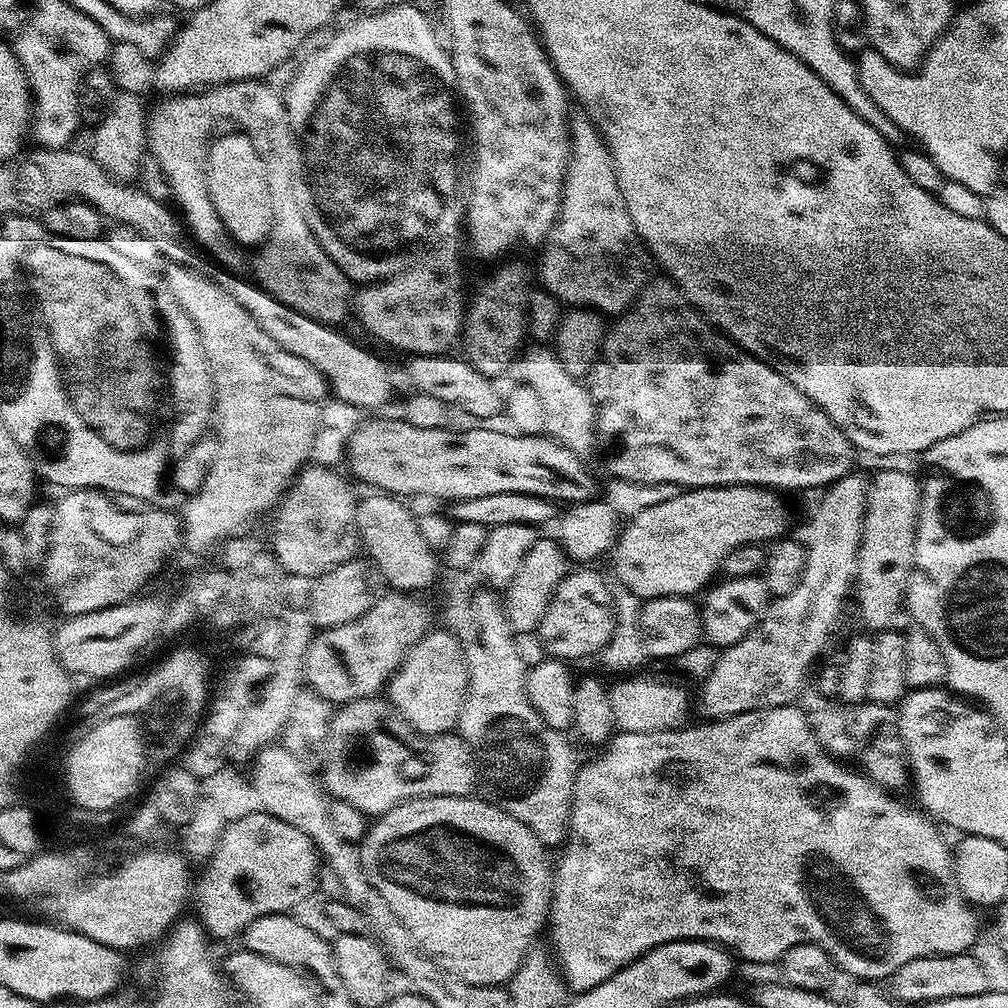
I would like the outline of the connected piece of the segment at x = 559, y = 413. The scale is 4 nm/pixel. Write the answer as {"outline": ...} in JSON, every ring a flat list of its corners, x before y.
{"outline":[[532,346,515,361,515,371,520,371,519,383,530,386,542,405,542,414,546,417,544,432,566,446,575,456,588,458,596,448,598,433,596,430,596,403,588,393,587,383,572,376,566,366,557,358,555,351,548,346]]}

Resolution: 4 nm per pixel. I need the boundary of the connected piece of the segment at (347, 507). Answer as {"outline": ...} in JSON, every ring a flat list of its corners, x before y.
{"outline":[[305,466,296,473,290,487,275,509,270,552,289,577,315,578,353,559,358,552,356,505,358,495,336,473,335,467]]}

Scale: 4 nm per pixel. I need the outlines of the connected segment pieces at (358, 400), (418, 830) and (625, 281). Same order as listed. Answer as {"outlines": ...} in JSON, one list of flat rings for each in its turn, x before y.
{"outlines":[[[228,270,215,273,217,284,230,294,240,306,258,322,258,330,270,334,282,350,294,354,294,358,302,358,302,362,310,362,314,370,324,375,331,395,342,402,350,402,350,406,358,406,361,410,380,408,392,396,392,380,388,377,388,368,368,348,355,344,348,336,343,336,339,327,323,324,274,298,268,291,251,279,243,280,240,274]],[[417,796,415,800,406,800,402,804,396,804,389,812,382,816,375,817,374,823,365,832,362,843,359,845,362,866,374,882,374,890,386,898,386,903,394,914,410,930,417,946,435,962,442,966,454,978,462,978,462,982,471,984,481,984,482,986,504,986,512,979,513,974,518,970,524,955,529,948,537,943,536,935,540,931,545,931,550,920,550,909,552,907,552,886,554,883,554,868,548,865,546,846,531,832,531,830,518,818,506,814,496,804,492,804,486,799,471,796]],[[591,120,571,121,570,147,572,159,564,177,560,216,540,256,541,285,565,305,591,308,601,314,623,314,649,283,650,276,644,271,650,265,650,253,632,225,608,147]]]}

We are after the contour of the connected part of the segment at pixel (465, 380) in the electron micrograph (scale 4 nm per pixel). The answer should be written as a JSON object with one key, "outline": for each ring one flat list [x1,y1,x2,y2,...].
{"outline":[[437,354,434,356,409,355,408,360,408,380,413,385,415,391,422,394,430,394,433,398,438,398,449,406,461,408,464,412,469,412,472,416,477,416,477,421,492,422,495,416,499,417,504,411,504,396,495,388,493,377,483,376,473,364,459,355]]}

